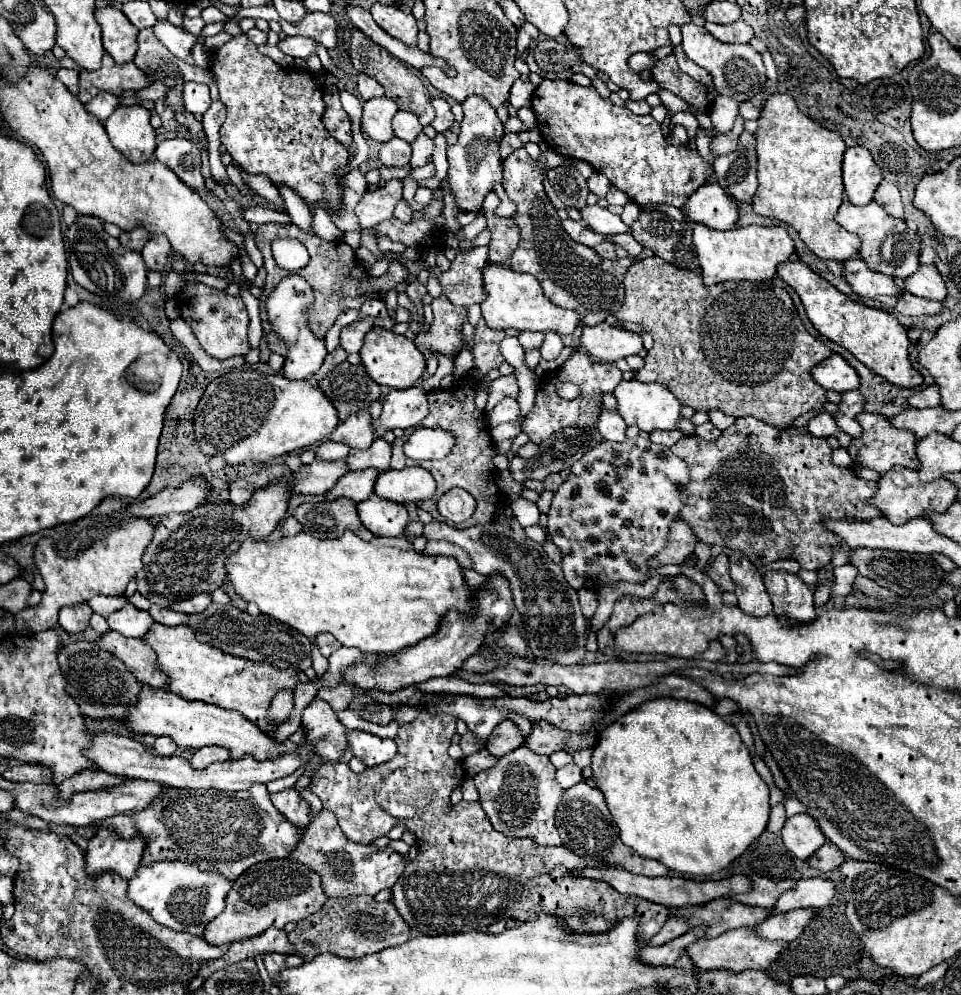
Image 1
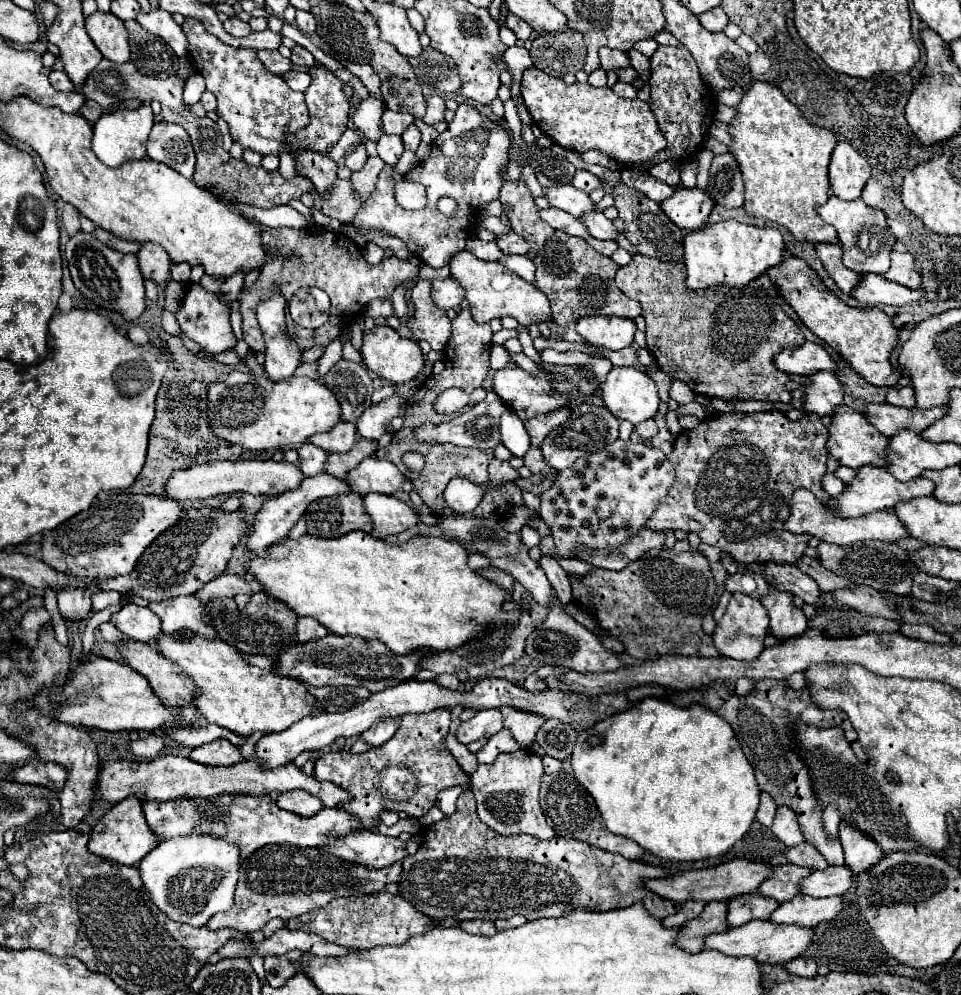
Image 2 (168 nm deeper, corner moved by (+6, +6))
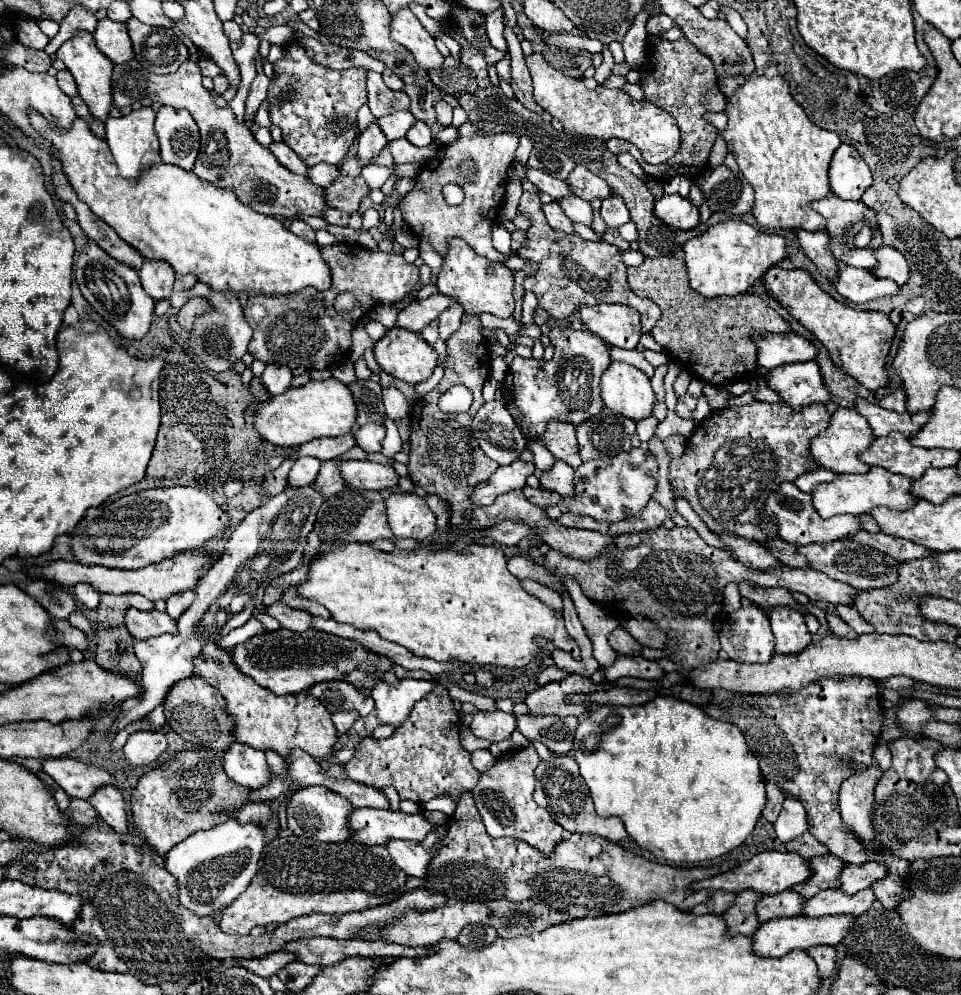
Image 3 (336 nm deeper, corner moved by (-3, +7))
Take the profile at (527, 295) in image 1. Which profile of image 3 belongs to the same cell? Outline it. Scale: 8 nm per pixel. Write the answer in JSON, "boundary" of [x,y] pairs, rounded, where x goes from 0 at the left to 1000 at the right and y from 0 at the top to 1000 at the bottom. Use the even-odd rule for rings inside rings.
{"boundary":[[[481,239],[466,241],[466,253],[460,261],[462,261],[462,265],[460,265],[454,287],[456,287],[458,295],[472,299],[483,310],[483,316],[497,318],[502,314],[508,314],[508,316],[514,316],[518,320],[533,318],[533,314],[535,314],[535,299],[533,299],[535,277],[533,277],[533,271],[529,271],[520,263],[510,263],[510,261],[497,257]]]}

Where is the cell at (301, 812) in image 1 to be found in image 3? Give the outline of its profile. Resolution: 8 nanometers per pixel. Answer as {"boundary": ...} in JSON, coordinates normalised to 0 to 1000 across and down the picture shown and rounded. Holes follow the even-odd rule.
{"boundary":[[[320,790],[320,792],[314,792],[310,796],[306,796],[304,804],[300,806],[300,832],[304,834],[306,840],[318,840],[318,842],[325,842],[325,844],[333,844],[333,846],[362,846],[366,844],[366,834],[362,834],[362,820],[366,818],[366,808],[337,792],[337,790]]]}

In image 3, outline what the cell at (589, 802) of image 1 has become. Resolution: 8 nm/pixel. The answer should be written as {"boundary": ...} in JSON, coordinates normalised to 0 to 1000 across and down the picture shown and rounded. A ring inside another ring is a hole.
{"boundary":[[[574,760],[572,764],[562,764],[558,772],[558,794],[556,794],[556,804],[568,812],[574,820],[576,826],[581,826],[587,834],[591,836],[601,836],[601,838],[622,838],[629,840],[637,846],[649,844],[653,838],[647,830],[645,822],[624,822],[618,816],[616,802],[612,800],[612,792],[601,776],[601,768],[595,760]]]}

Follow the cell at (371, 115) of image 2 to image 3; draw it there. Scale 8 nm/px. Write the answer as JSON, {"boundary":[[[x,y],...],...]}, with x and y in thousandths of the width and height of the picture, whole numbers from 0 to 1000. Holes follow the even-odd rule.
{"boundary":[[[391,123],[385,125],[383,131],[373,137],[373,155],[370,155],[373,165],[375,165],[375,167],[381,167],[381,165],[389,163],[389,161],[393,159],[395,151],[398,151],[402,145],[404,145],[404,141],[402,141],[400,135],[395,133],[393,125],[391,125]]]}

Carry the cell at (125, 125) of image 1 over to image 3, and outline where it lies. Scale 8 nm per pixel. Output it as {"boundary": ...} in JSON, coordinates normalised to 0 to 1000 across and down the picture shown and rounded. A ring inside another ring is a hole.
{"boundary":[[[146,109],[146,111],[137,111],[131,117],[125,117],[125,119],[114,117],[110,121],[110,143],[129,179],[144,179],[150,171],[169,163],[164,137],[160,133],[160,117],[162,113],[158,109]]]}

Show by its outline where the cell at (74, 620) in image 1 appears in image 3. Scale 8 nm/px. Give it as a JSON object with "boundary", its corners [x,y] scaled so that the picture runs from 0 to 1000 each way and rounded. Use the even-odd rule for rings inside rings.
{"boundary":[[[79,587],[77,597],[79,597],[81,605],[85,609],[89,609],[92,613],[98,613],[102,609],[102,605],[104,605],[104,595],[100,591],[96,591],[94,587]]]}

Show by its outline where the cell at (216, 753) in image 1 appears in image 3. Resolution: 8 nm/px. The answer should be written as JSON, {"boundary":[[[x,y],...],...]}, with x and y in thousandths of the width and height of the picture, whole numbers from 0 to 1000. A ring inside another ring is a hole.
{"boundary":[[[243,746],[235,756],[233,756],[233,774],[237,782],[246,784],[258,794],[273,792],[281,786],[281,772],[277,768],[275,756],[262,754],[254,748]]]}

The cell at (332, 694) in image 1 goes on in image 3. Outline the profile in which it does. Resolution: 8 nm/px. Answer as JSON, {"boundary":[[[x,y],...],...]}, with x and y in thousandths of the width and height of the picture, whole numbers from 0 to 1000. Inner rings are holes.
{"boundary":[[[224,646],[212,647],[204,663],[204,677],[212,681],[219,689],[227,691],[237,706],[237,716],[243,720],[243,742],[250,748],[258,748],[264,754],[285,754],[293,762],[300,762],[306,752],[314,752],[325,762],[341,764],[350,758],[352,736],[341,718],[341,714],[323,699],[320,695],[287,699],[277,691],[271,691],[260,679],[254,679],[243,667],[241,659],[235,653],[229,653]]]}

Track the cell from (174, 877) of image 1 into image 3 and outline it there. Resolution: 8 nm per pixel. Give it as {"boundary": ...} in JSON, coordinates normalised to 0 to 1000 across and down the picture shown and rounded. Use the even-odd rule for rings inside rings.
{"boundary":[[[235,824],[219,834],[206,834],[185,846],[173,858],[173,872],[187,888],[187,909],[208,921],[221,921],[221,917],[229,911],[241,909],[264,882],[273,854],[273,830],[264,826],[252,828],[248,824]]]}

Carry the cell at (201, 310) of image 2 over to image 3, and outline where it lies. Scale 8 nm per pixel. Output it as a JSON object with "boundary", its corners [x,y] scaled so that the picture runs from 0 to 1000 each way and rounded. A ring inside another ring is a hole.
{"boundary":[[[200,299],[196,302],[187,312],[185,312],[185,326],[191,330],[191,332],[200,332],[200,324],[202,324],[202,318],[210,312],[216,312],[216,304],[212,299]]]}

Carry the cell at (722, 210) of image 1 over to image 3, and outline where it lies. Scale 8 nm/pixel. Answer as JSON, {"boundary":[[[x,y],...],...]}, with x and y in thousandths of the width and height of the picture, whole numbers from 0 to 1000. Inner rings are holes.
{"boundary":[[[691,195],[687,201],[681,203],[681,217],[689,223],[695,225],[701,231],[718,231],[726,227],[728,215],[726,209],[716,201],[706,195]]]}

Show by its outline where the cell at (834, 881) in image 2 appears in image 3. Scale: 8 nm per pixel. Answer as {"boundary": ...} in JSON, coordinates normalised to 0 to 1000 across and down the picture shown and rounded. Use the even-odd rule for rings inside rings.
{"boundary":[[[901,866],[901,868],[880,868],[878,876],[874,878],[874,894],[880,898],[891,898],[895,894],[905,892],[912,884],[918,884],[924,878],[924,872],[914,866]]]}

